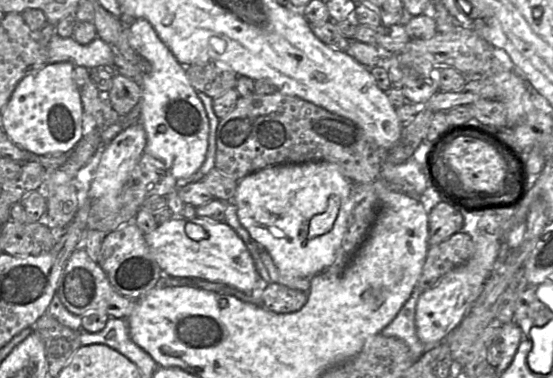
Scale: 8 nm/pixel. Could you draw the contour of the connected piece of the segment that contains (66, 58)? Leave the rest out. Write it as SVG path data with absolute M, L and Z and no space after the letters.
M55 32L48 46L48 63L70 62L89 69L100 65L113 68L115 49L99 37L82 45L73 37L63 38Z

